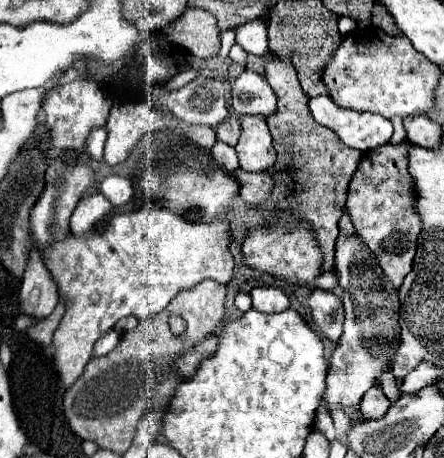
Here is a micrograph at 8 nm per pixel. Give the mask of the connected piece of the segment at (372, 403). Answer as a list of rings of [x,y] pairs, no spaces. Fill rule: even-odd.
[[[373,386],[359,402],[359,412],[363,414],[365,420],[379,420],[387,414],[391,402],[387,400],[387,396],[383,394],[383,390],[379,386]]]

